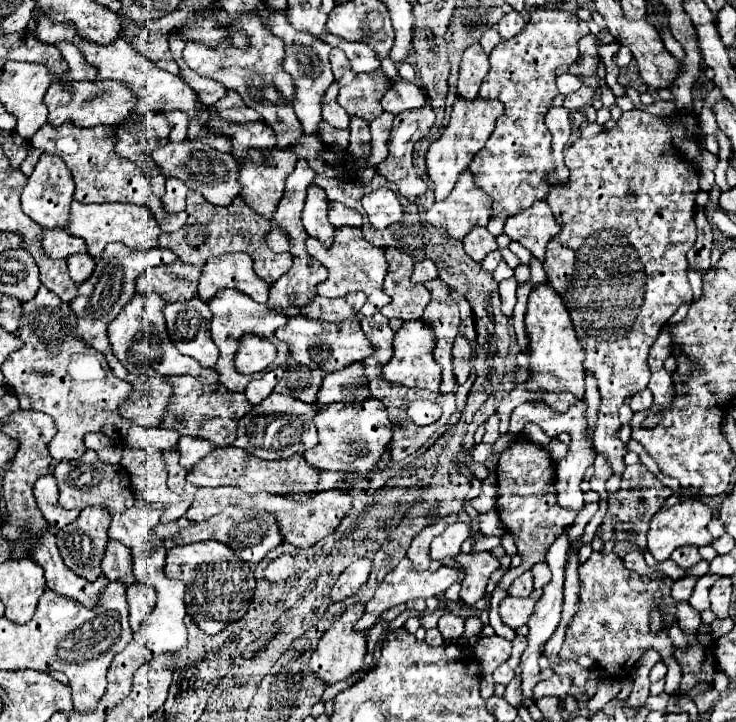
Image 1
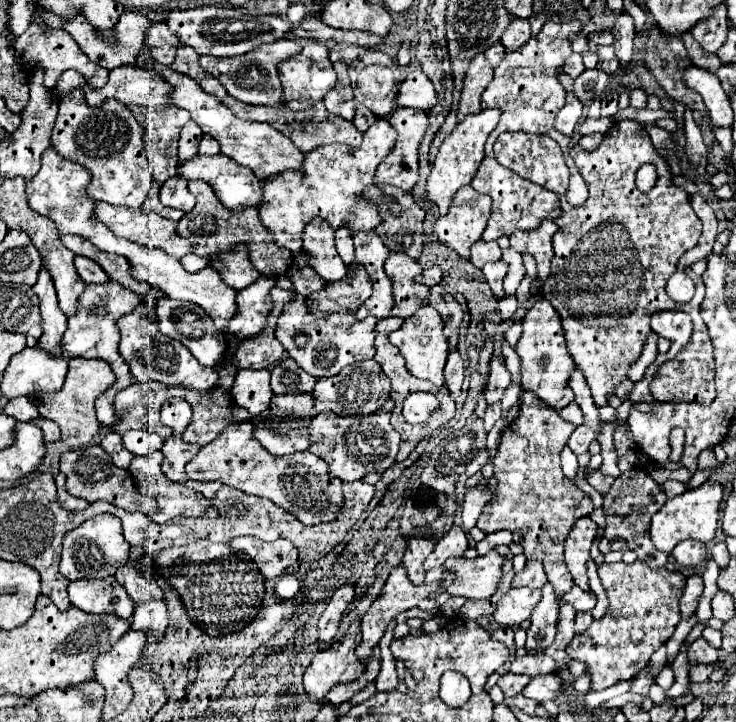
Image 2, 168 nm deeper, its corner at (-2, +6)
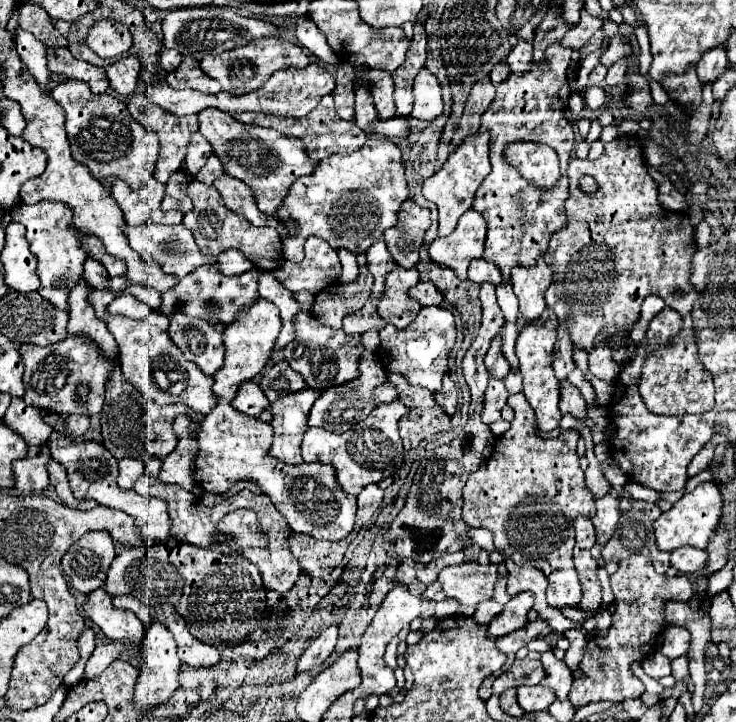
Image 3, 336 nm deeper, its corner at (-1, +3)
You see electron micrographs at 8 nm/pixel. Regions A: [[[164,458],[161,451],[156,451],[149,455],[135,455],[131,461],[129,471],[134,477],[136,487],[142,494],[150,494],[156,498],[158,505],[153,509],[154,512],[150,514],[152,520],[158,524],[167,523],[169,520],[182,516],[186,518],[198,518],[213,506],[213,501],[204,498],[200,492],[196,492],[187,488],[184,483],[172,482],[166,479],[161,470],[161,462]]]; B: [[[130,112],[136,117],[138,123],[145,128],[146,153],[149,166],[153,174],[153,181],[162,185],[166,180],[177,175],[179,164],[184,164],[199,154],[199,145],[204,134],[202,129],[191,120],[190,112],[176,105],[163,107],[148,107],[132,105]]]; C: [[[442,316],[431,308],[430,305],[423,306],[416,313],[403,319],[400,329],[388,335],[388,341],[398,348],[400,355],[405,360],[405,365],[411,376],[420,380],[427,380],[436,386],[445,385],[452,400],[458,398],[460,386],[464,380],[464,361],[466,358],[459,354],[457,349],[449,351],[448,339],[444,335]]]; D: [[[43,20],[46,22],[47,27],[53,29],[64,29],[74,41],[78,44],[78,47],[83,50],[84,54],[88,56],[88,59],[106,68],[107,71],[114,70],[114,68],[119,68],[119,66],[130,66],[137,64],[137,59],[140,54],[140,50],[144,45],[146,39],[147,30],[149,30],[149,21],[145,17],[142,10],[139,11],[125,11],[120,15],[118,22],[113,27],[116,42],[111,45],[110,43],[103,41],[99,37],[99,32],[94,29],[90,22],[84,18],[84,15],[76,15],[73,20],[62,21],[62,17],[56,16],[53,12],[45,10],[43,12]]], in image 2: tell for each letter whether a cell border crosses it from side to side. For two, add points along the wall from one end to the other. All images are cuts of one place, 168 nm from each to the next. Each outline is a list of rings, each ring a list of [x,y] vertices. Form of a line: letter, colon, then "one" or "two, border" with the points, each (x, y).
A: one
B: two, border (190, 118), (178, 134), (177, 161), (179, 163)
C: two, border (449, 351), (443, 368), (445, 384)
D: one

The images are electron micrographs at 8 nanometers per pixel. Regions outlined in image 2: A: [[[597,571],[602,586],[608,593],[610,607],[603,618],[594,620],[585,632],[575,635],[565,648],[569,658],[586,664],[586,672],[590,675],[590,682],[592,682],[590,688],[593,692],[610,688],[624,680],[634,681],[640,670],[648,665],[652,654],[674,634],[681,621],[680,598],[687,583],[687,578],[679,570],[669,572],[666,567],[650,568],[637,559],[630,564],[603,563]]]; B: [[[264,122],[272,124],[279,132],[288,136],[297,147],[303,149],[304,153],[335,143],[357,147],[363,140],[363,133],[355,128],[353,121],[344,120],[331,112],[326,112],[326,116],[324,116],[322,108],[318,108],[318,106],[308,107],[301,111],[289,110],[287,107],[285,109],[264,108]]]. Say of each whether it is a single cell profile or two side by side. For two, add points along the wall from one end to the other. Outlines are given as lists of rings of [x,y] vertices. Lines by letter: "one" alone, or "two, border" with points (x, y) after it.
A: one
B: one

